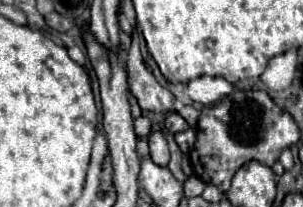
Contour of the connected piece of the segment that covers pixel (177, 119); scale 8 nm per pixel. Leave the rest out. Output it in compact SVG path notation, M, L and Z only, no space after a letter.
M169 113L169 117L165 119L165 127L167 127L167 131L171 131L171 133L181 133L181 131L189 129L187 121L185 121L179 113Z

